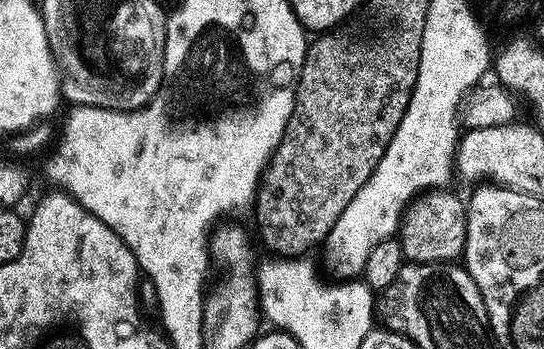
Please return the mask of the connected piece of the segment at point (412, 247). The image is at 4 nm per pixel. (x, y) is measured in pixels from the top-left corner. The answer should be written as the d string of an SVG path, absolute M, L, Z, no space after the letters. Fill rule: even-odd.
M433 188L409 203L399 227L399 241L409 262L456 263L465 253L467 206L445 188Z

